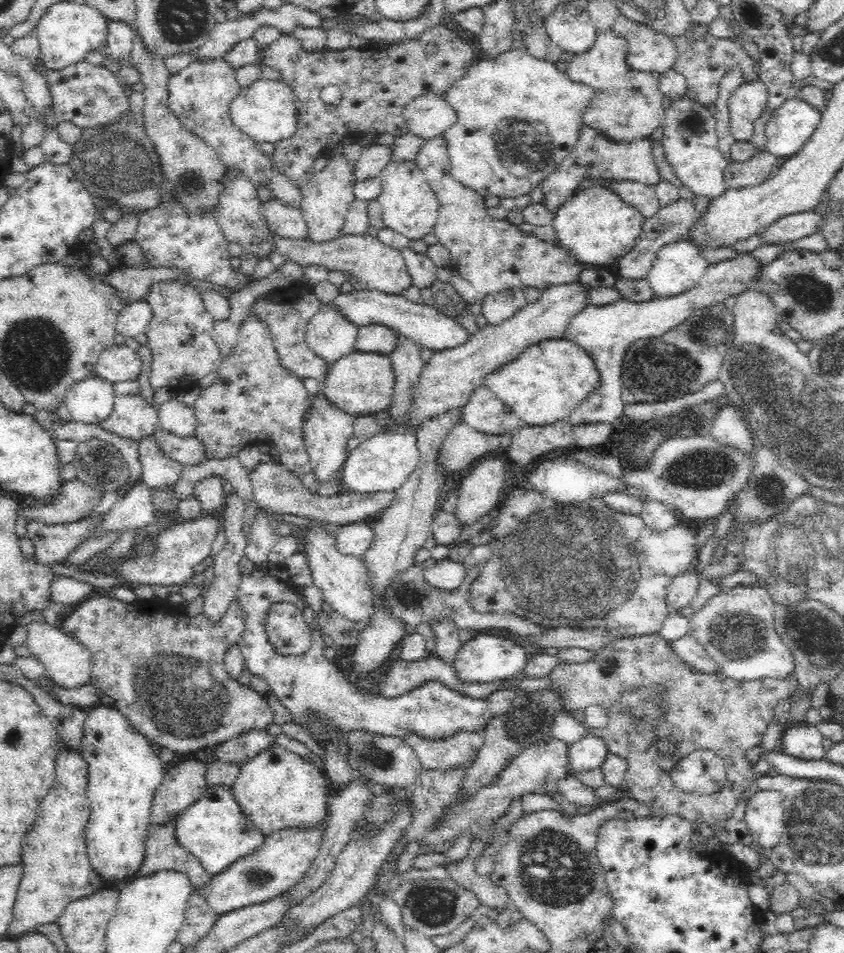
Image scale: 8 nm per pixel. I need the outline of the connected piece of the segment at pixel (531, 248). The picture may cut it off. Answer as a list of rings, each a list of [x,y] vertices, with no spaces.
[[[444,134],[424,141],[415,163],[424,172],[428,185],[435,192],[440,210],[433,233],[448,251],[451,285],[464,302],[482,304],[484,297],[508,289],[536,289],[542,292],[549,286],[578,282],[582,264],[570,250],[555,240],[539,240],[526,234],[506,218],[494,219],[486,211],[485,198],[456,181],[450,172],[448,142]]]

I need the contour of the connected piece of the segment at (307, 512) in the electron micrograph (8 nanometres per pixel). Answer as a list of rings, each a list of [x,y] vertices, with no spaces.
[[[270,461],[260,463],[248,473],[248,478],[253,484],[253,498],[261,508],[267,512],[275,514],[296,514],[296,516],[305,516],[312,520],[328,522],[328,524],[340,524],[344,526],[350,523],[364,521],[368,516],[374,516],[376,512],[384,509],[394,495],[391,493],[350,493],[342,492],[338,495],[325,497],[322,495],[310,494],[306,485],[293,473],[286,469],[280,462]]]

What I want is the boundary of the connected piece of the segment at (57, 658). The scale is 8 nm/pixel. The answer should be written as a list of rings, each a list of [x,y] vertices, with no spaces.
[[[31,622],[28,624],[28,635],[23,642],[36,658],[46,668],[49,678],[62,688],[76,688],[89,683],[91,674],[91,654],[78,641],[68,637],[54,626],[53,622]]]

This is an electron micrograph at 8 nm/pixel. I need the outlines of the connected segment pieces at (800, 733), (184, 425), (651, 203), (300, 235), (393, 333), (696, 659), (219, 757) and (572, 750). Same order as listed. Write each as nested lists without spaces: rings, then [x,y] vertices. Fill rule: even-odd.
[[[805,725],[784,730],[778,749],[794,758],[824,759],[823,736],[816,726]]]
[[[173,398],[158,405],[159,427],[180,437],[192,437],[197,427],[193,408]]]
[[[614,181],[609,189],[620,195],[624,202],[636,207],[645,219],[652,218],[662,208],[655,186],[632,181]]]
[[[269,199],[262,204],[264,218],[268,228],[284,239],[308,241],[308,227],[300,209],[293,209],[276,199]]]
[[[372,323],[358,327],[355,350],[365,353],[380,353],[390,356],[399,345],[402,334],[384,323]]]
[[[687,633],[683,638],[670,641],[668,648],[676,654],[679,661],[686,662],[694,671],[703,674],[717,674],[721,669],[706,653],[706,649]]]
[[[252,730],[218,746],[213,746],[214,758],[216,761],[238,765],[254,758],[275,743],[275,739],[271,738],[265,730]]]
[[[586,735],[568,745],[570,768],[576,772],[588,772],[598,768],[608,754],[604,740],[596,736]]]

